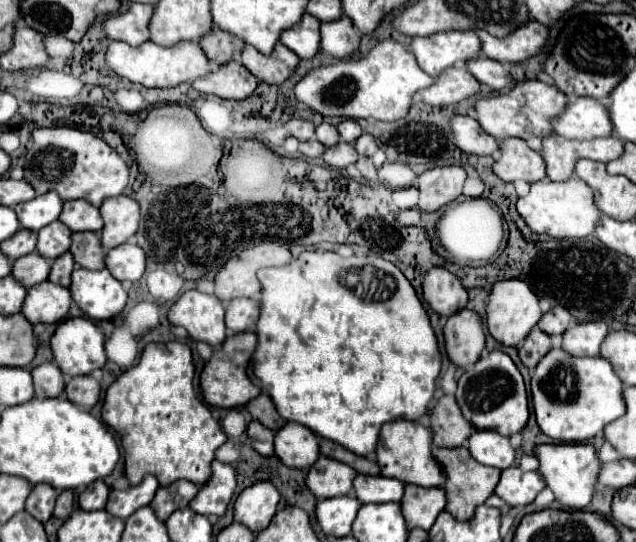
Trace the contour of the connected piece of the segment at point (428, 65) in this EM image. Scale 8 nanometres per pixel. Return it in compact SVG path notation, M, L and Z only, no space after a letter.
M441 31L429 37L413 37L411 51L419 67L437 77L445 67L475 59L481 51L481 41L473 31Z

